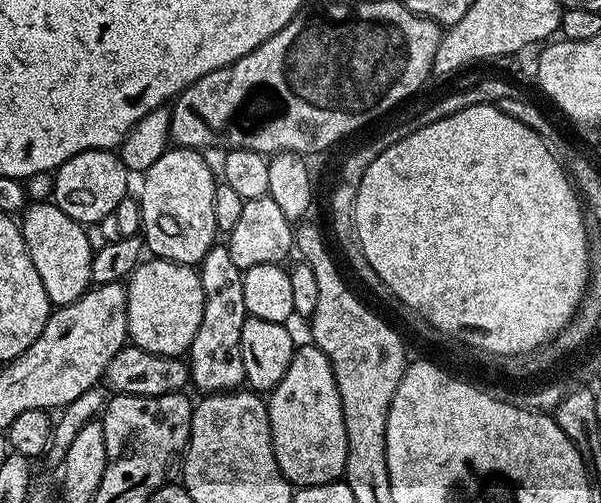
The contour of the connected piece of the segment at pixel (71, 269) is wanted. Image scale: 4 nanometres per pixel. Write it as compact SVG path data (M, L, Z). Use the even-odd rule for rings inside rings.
M55 201L36 202L23 211L20 230L24 234L24 243L30 252L30 260L34 260L34 268L38 268L38 277L42 280L42 288L46 288L46 296L52 302L53 307L65 306L74 300L78 300L93 285L92 280L92 256L94 246L88 239L88 234L81 223L75 222L62 208L56 206Z

